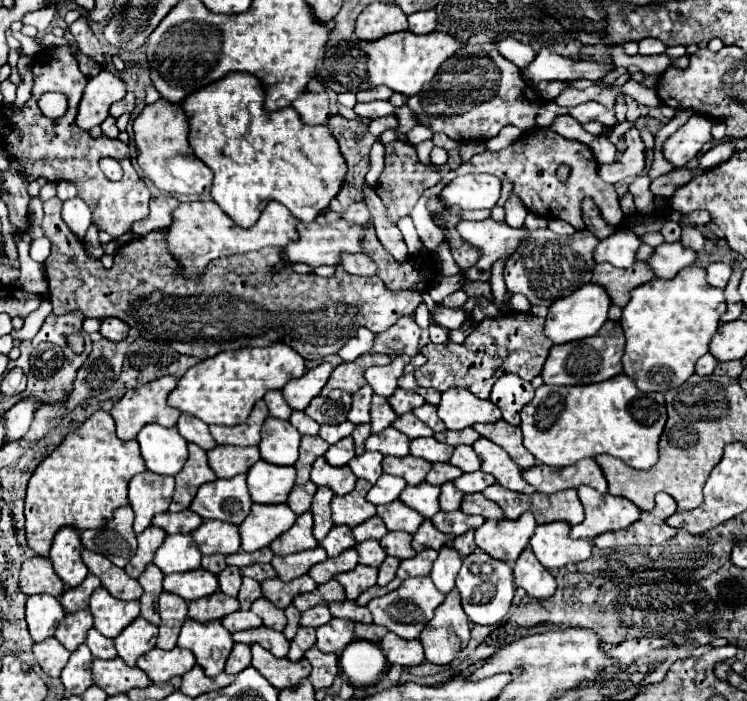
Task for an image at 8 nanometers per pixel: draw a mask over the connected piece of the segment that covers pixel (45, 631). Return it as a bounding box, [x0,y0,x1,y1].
[26,594,64,642]

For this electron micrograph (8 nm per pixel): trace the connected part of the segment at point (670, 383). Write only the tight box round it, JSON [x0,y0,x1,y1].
[620,266,726,392]

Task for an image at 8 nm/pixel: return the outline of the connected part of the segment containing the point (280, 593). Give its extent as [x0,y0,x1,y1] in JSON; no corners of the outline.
[262,574,318,610]

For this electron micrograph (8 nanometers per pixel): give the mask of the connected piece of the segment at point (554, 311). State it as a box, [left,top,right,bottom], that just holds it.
[544,284,610,344]

